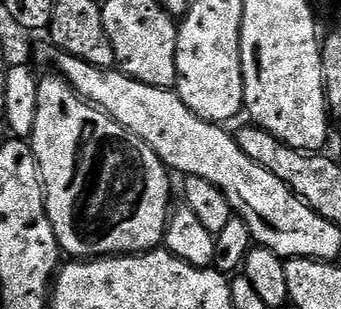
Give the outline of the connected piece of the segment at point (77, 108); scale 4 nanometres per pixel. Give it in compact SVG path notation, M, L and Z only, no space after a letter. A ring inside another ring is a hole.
M51 76L40 77L38 119L34 119L30 144L38 159L50 223L61 250L72 259L149 253L163 242L164 232L168 229L168 204L172 201L168 166L151 147L138 139L138 135L122 128L115 119L89 105L84 98L77 97L63 77Z

